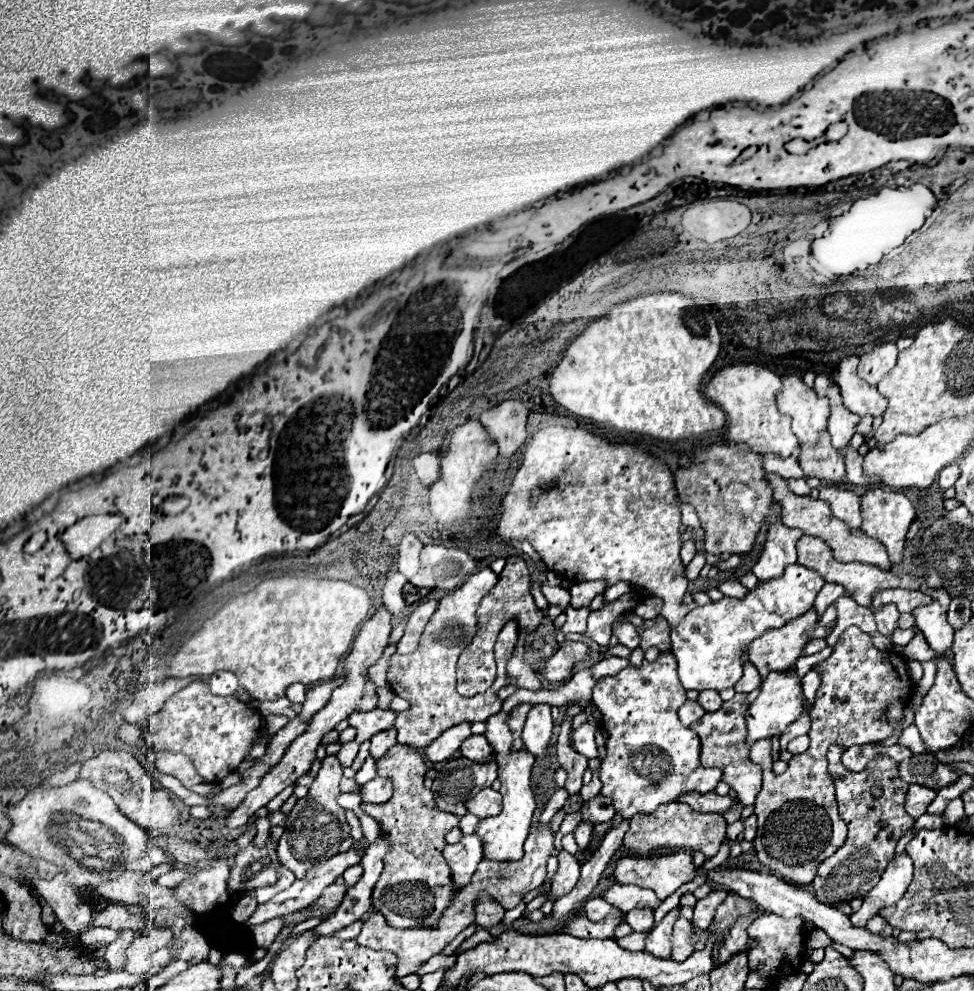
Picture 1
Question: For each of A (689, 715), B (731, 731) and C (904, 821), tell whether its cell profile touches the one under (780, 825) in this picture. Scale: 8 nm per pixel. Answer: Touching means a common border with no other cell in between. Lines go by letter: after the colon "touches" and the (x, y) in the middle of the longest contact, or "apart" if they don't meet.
A: apart
B: touches (761, 787)
C: touches (836, 805)

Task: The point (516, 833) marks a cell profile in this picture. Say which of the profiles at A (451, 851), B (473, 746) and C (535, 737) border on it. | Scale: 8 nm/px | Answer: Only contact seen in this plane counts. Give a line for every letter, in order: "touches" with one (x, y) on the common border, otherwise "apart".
A: touches (482, 844)
B: touches (488, 742)
C: touches (529, 751)

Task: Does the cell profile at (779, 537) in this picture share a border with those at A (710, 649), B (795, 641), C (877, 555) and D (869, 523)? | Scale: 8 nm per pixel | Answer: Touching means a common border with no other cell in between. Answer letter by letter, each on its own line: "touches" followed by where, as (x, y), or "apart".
A: touches (780, 574)
B: apart
C: touches (792, 527)
D: apart

